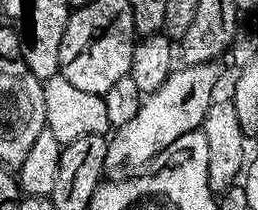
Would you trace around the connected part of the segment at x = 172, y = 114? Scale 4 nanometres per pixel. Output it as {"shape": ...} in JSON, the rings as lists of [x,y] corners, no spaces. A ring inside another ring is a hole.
{"shape":[[[216,64],[185,65],[174,68],[173,73],[155,91],[144,94],[139,111],[127,123],[112,130],[108,138],[105,177],[110,181],[121,181],[145,168],[175,139],[188,133],[196,133],[205,121],[205,112],[215,100],[217,89]]]}

